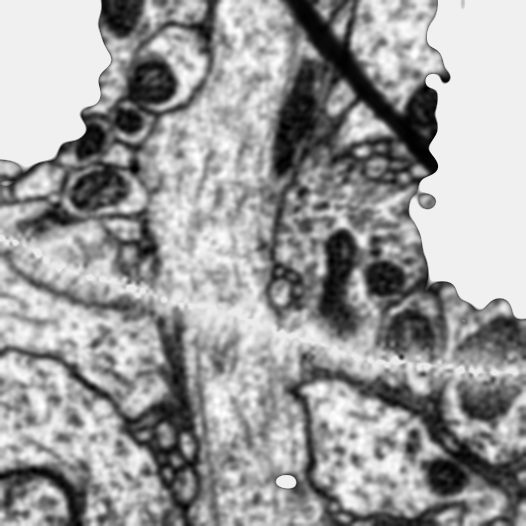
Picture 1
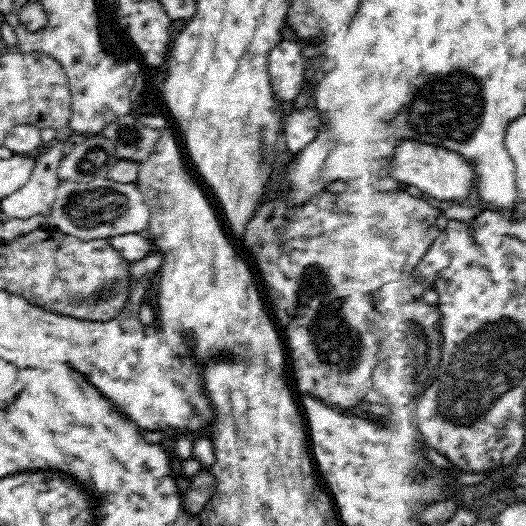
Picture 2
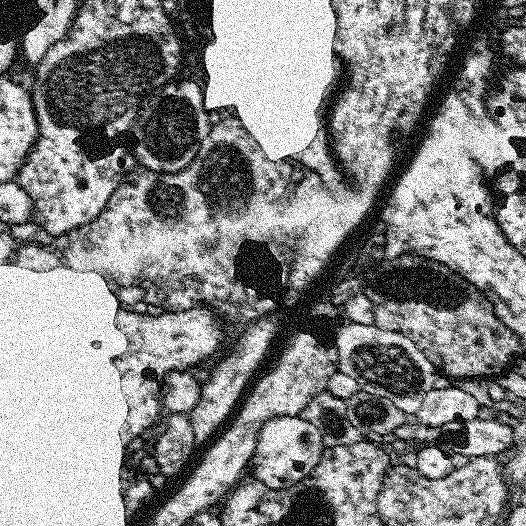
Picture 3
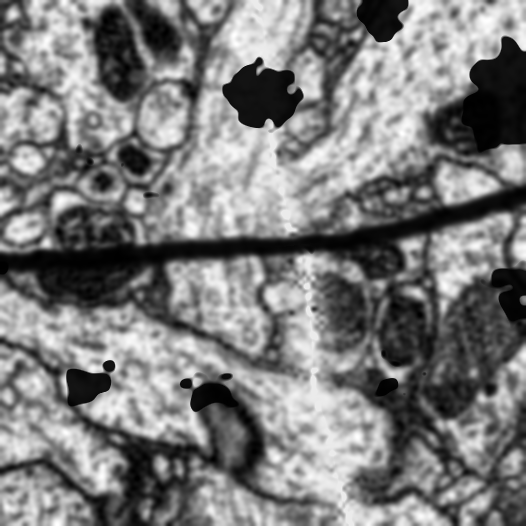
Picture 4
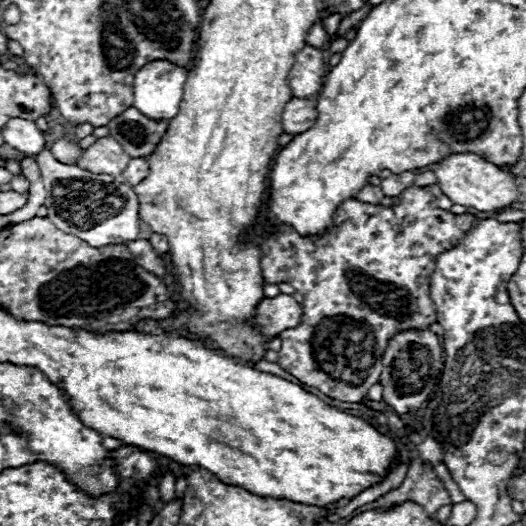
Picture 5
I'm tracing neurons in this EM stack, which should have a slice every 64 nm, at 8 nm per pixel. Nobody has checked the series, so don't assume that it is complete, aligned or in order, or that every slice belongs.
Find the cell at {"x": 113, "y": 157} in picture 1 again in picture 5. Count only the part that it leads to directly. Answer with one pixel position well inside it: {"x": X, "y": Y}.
{"x": 136, "y": 172}

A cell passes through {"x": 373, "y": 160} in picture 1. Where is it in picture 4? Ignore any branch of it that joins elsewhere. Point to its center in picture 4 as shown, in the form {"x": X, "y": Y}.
{"x": 374, "y": 203}

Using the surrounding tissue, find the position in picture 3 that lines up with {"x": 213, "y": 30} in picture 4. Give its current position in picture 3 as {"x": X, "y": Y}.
{"x": 210, "y": 509}

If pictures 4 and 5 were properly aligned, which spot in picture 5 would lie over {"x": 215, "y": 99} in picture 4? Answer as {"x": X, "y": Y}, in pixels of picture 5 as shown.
{"x": 210, "y": 70}

